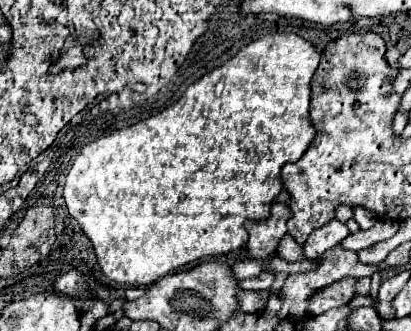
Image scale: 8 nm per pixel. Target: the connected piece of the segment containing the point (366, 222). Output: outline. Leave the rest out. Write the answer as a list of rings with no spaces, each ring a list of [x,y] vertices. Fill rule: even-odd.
[[[354,207],[353,210],[353,219],[359,224],[360,228],[363,230],[371,228],[377,221],[376,214],[364,209],[363,207]]]

